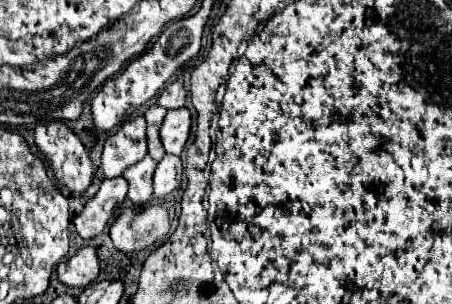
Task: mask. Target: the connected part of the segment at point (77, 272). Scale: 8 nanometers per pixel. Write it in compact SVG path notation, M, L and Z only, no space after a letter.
M94 246L78 248L70 258L62 260L56 268L62 284L70 288L86 288L92 280L98 278L100 266Z

